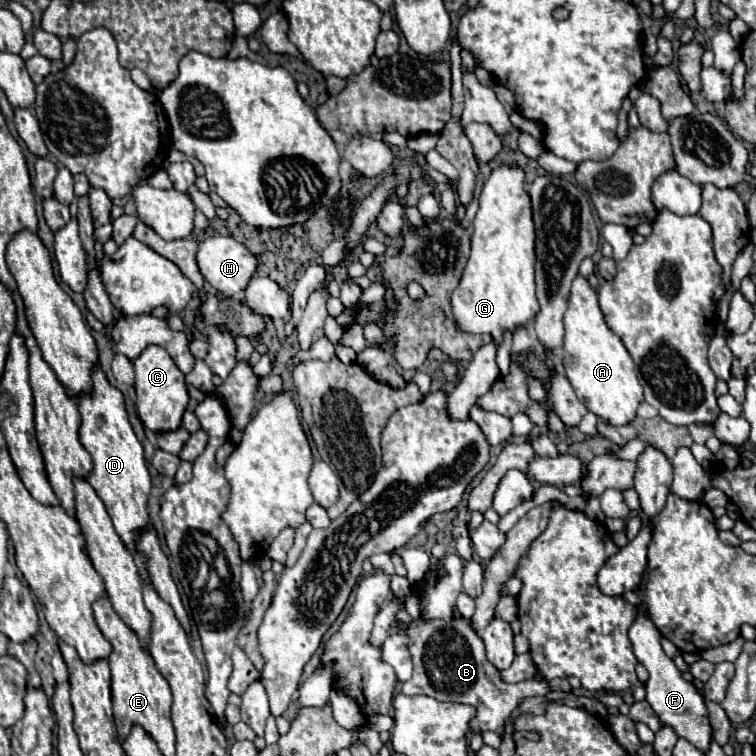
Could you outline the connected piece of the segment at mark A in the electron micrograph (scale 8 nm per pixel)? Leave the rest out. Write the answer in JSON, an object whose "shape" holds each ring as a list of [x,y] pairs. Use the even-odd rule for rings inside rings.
{"shape":[[[581,275],[575,277],[569,295],[569,309],[565,313],[565,345],[563,367],[581,403],[599,419],[613,427],[629,425],[643,401],[643,387],[637,383],[633,359],[621,339],[607,327],[597,303],[597,293]]]}

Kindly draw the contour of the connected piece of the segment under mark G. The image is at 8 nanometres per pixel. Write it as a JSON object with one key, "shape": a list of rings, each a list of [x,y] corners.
{"shape":[[[499,165],[491,171],[489,179],[483,183],[479,195],[479,211],[473,221],[471,235],[471,257],[463,271],[461,283],[453,293],[453,315],[459,327],[467,333],[491,333],[493,341],[501,343],[501,329],[515,329],[517,325],[527,325],[537,315],[535,297],[535,227],[531,215],[531,199],[525,187],[525,173],[517,165]]]}

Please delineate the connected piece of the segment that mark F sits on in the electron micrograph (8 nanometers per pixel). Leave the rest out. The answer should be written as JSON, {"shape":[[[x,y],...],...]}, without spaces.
{"shape":[[[639,607],[639,615],[637,615],[635,623],[629,629],[629,639],[633,643],[633,651],[635,651],[637,661],[649,671],[649,679],[645,683],[647,703],[657,713],[659,721],[663,725],[671,725],[679,737],[683,737],[689,743],[693,743],[699,751],[707,751],[709,749],[709,741],[711,741],[711,725],[709,725],[709,715],[707,715],[705,701],[699,695],[699,691],[681,677],[681,673],[675,667],[675,663],[663,653],[663,649],[661,649],[661,633],[653,625],[653,621],[647,617],[645,607]]]}

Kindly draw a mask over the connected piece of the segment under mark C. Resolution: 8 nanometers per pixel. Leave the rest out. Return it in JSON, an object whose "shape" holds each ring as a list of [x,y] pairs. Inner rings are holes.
{"shape":[[[147,345],[145,351],[133,361],[135,367],[135,395],[137,413],[145,427],[151,431],[173,431],[181,425],[189,395],[185,385],[185,375],[179,371],[171,355],[159,345]]]}

